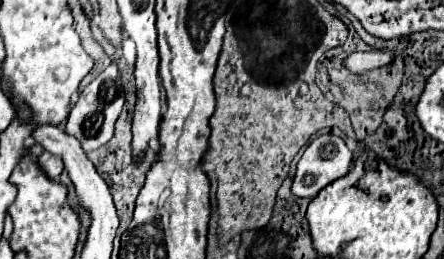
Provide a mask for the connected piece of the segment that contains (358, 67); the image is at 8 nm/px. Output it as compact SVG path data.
M356 51L346 57L346 69L354 71L354 75L362 75L370 69L378 69L392 61L392 53L388 51Z

